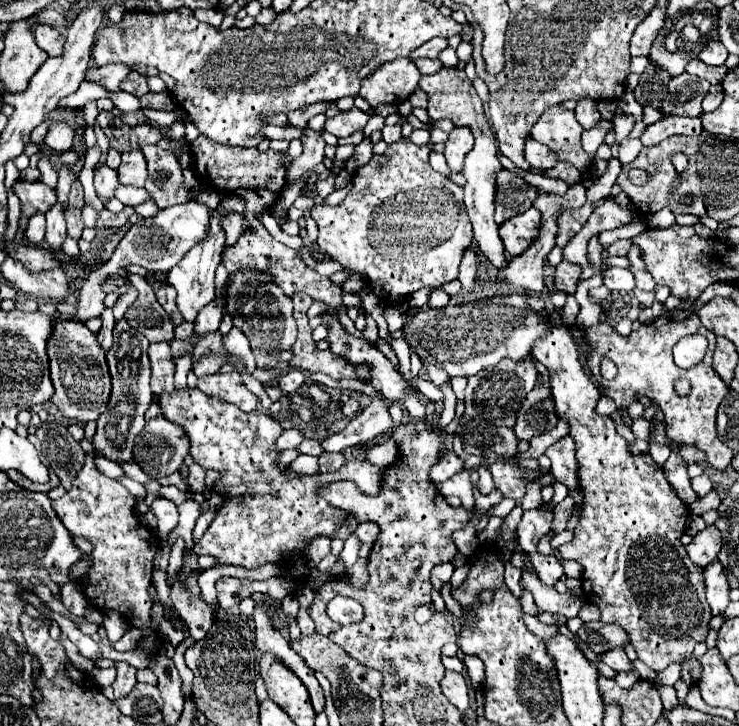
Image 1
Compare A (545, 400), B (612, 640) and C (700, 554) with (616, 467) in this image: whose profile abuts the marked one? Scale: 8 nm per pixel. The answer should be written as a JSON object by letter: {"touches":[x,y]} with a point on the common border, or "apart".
{"A":{"touches":[550,392]},"B":{"touches":[618,626]},"C":{"touches":[691,560]}}

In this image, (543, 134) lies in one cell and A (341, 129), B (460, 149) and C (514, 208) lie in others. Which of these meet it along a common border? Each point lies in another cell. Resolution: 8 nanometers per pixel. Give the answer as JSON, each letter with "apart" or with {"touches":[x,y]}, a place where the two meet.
{"A":"apart","B":"apart","C":"apart"}

